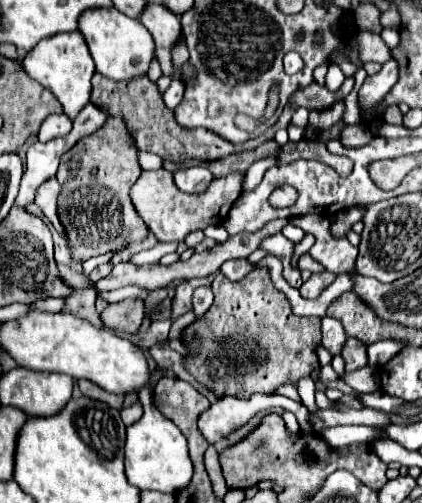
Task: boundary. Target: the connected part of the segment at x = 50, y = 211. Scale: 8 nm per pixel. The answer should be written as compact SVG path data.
M49 179L45 181L39 189L37 189L37 197L35 197L35 205L43 211L43 215L53 223L55 231L65 239L65 227L59 221L57 215L57 197L61 193L61 185L57 183L57 179Z

